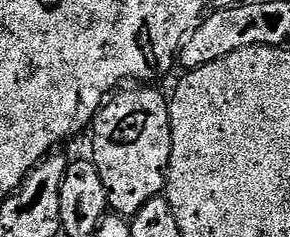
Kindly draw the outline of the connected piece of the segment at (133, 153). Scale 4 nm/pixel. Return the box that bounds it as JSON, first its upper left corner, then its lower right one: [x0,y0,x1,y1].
[92,87,172,219]

